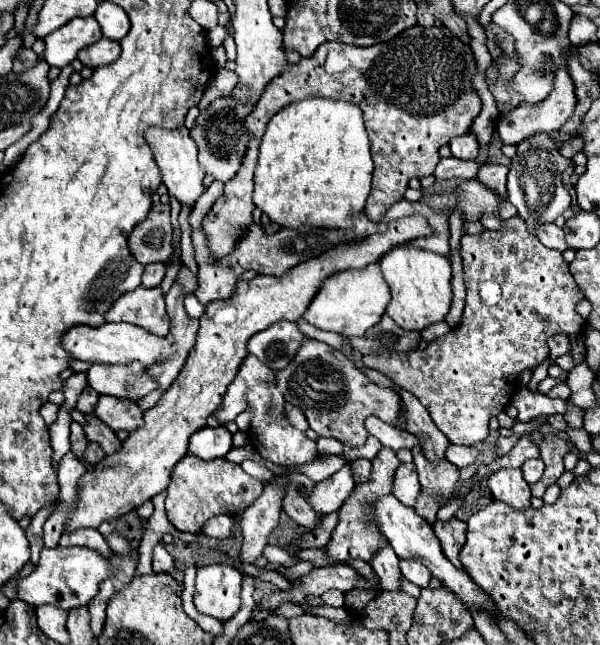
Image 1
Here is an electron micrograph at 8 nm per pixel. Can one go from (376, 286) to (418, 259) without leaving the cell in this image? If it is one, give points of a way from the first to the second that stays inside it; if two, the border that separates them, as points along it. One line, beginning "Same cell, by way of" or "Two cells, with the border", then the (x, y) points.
Two cells, with the border (378, 262), (379, 266), (381, 267), (381, 272), (383, 273), (383, 276), (385, 277), (387, 284), (389, 285), (392, 296), (384, 315)

